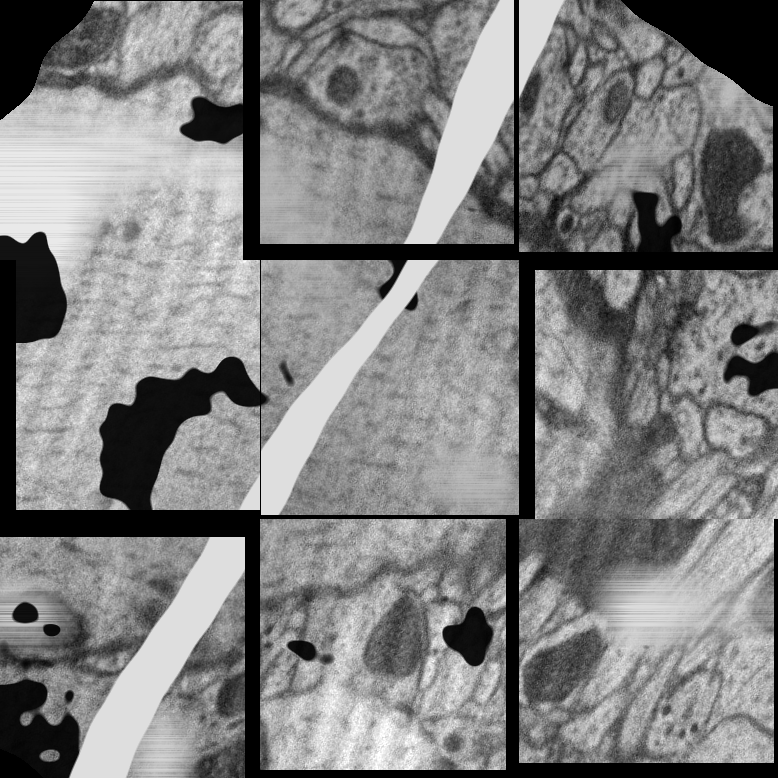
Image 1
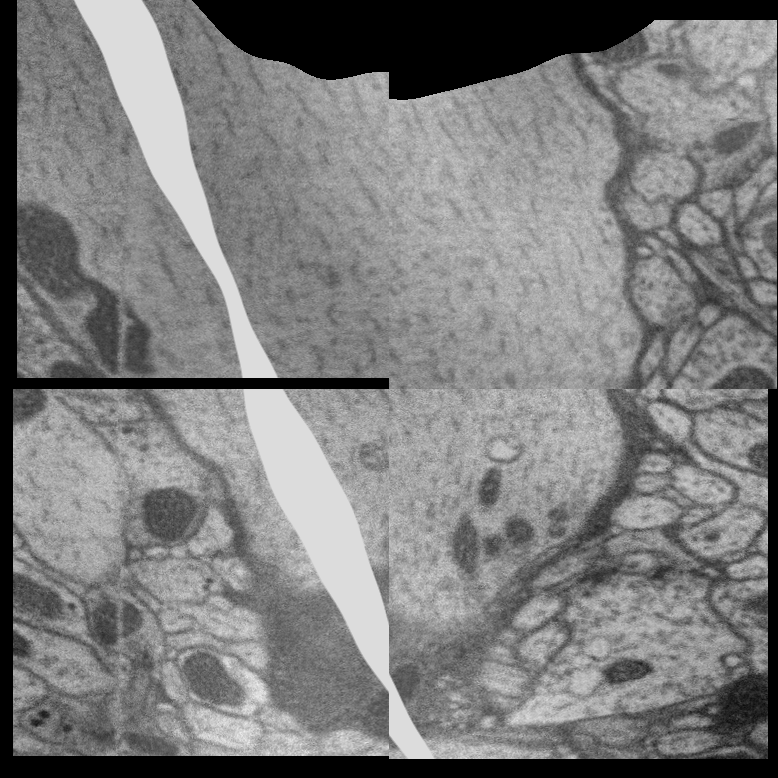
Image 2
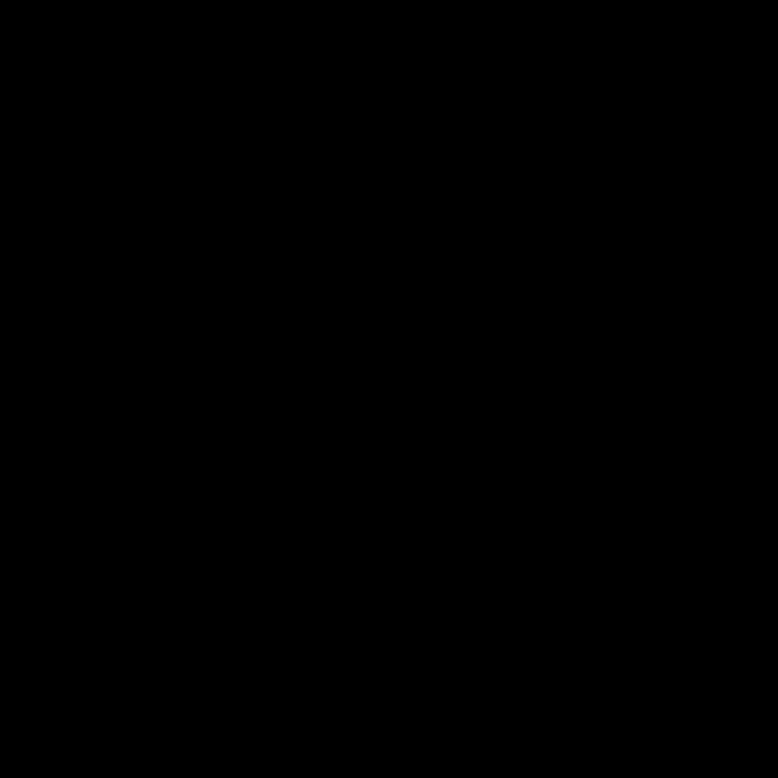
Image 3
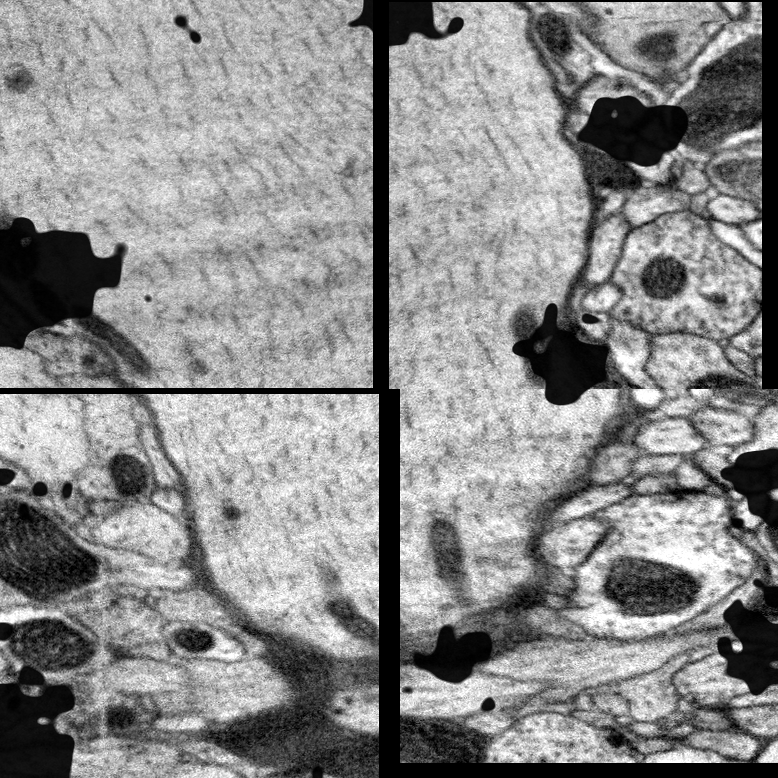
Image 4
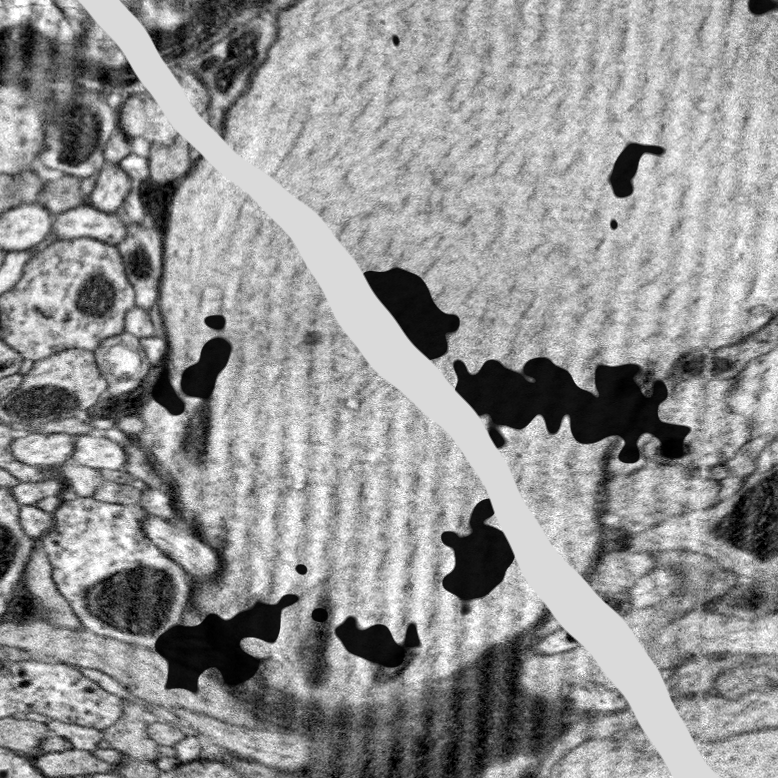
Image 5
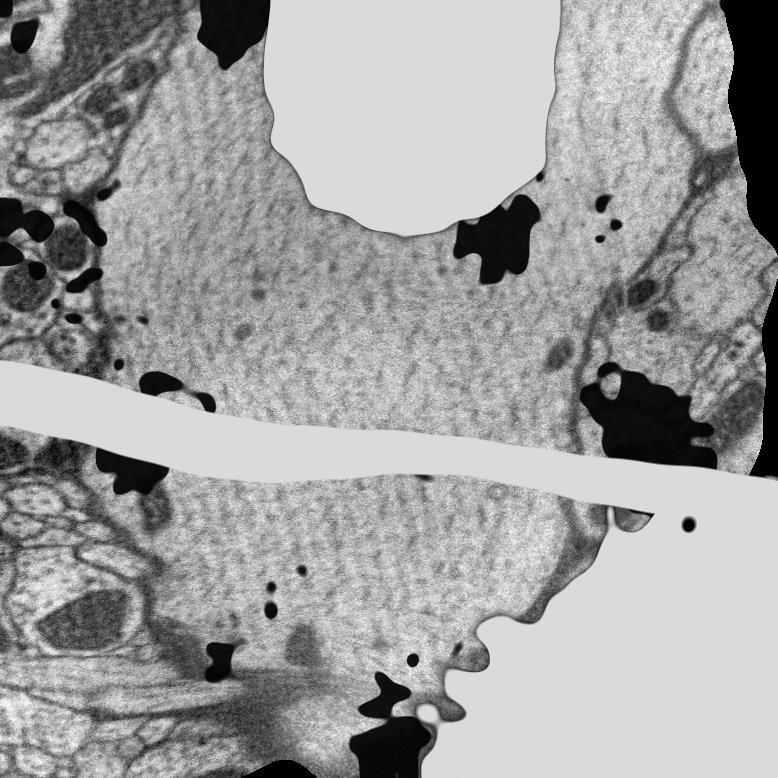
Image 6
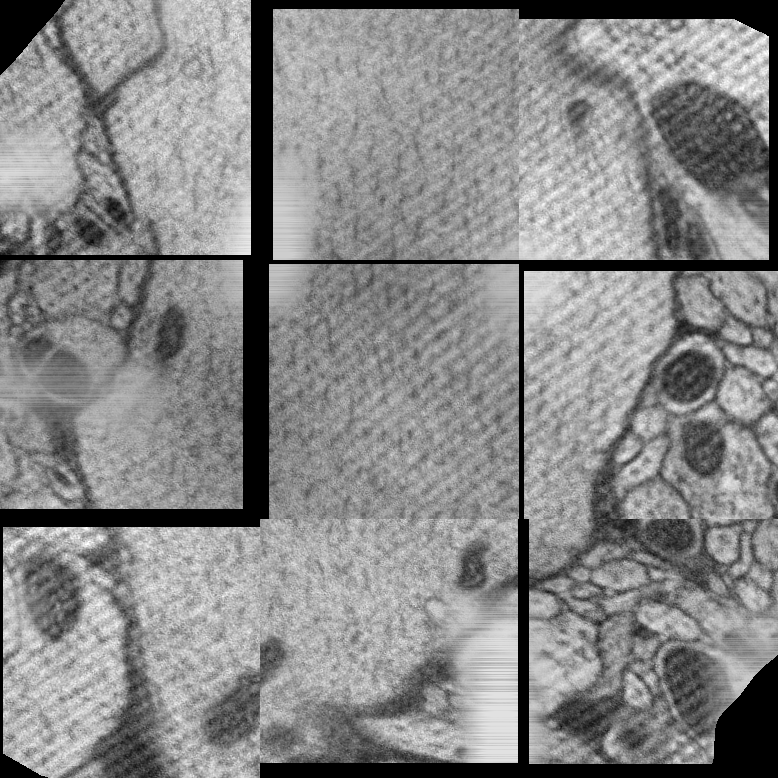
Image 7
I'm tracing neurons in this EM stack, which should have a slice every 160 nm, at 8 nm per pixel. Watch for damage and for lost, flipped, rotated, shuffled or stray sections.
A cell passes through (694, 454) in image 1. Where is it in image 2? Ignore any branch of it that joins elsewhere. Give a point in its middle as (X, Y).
(536, 613)

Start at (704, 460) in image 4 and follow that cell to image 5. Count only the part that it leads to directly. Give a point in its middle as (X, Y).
(26, 494)

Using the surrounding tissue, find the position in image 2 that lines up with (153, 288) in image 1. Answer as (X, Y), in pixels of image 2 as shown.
(393, 171)

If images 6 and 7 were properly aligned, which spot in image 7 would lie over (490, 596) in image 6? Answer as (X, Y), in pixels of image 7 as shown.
(139, 492)

